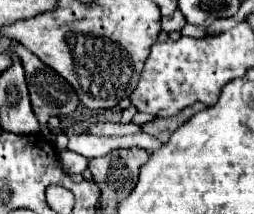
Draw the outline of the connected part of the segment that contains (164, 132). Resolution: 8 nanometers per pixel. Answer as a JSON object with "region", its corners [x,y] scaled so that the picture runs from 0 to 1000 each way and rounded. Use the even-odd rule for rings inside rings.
{"region":[[[764,481],[764,491],[748,491],[748,500],[732,500],[724,519],[709,519],[701,537],[685,537],[685,547],[661,547],[661,556],[638,556],[638,547],[622,547],[622,556],[606,556],[606,565],[591,565],[591,575],[567,575],[559,584],[559,612],[567,621],[583,621],[583,631],[614,631],[638,668],[654,668],[661,650],[669,650],[669,631],[709,593],[709,584],[724,584],[748,547],[756,547],[756,509],[803,509],[803,491],[795,481]]]}

